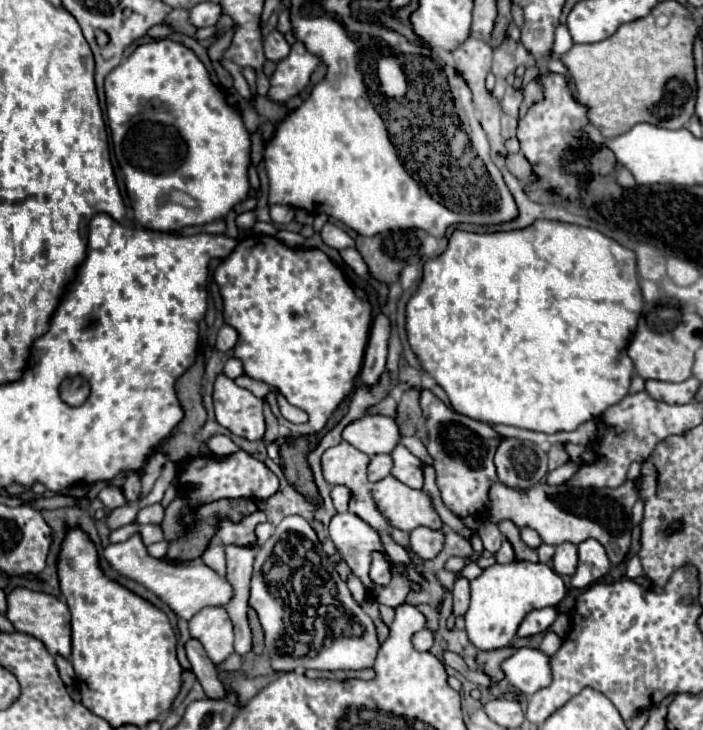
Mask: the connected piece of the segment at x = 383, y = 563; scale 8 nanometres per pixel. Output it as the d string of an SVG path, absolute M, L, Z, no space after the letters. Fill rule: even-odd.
M372 552L370 580L372 580L376 586L388 586L388 582L394 578L392 568L400 568L400 564L386 560L384 552Z

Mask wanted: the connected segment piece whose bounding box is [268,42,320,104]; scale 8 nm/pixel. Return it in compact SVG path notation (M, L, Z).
M294 42L290 54L276 66L274 74L270 76L270 92L268 98L284 104L288 98L300 94L308 82L316 66L320 64L320 58L306 50L302 42Z

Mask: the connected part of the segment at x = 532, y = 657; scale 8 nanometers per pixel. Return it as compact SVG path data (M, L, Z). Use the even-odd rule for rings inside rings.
M518 648L514 656L502 662L502 670L508 682L526 696L552 684L550 656L538 648Z

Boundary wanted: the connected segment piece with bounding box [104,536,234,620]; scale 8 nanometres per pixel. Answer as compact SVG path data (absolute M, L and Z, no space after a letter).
M132 536L122 544L110 544L104 550L104 558L110 562L114 570L118 570L122 576L128 576L140 584L144 584L148 590L152 590L156 596L160 596L180 618L190 620L196 612L200 612L204 606L226 606L228 600L232 600L234 590L226 576L216 574L206 564L194 560L182 566L170 566L164 560L156 560L146 552L146 546L142 544L140 536Z

